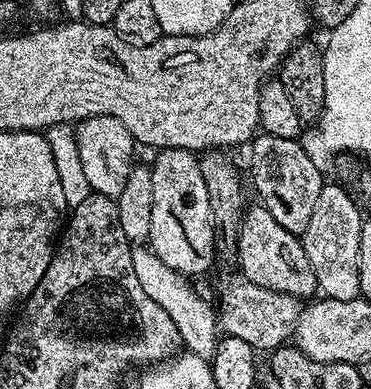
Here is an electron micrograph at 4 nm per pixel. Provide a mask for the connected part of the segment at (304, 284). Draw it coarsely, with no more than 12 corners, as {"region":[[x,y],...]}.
{"region":[[262,204],[246,207],[242,277],[314,299],[319,285],[300,235]]}

